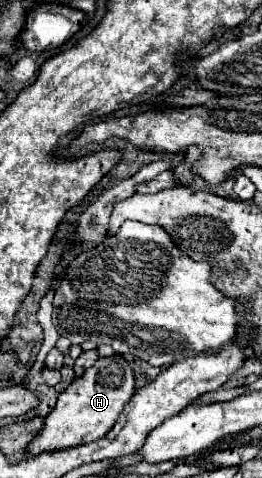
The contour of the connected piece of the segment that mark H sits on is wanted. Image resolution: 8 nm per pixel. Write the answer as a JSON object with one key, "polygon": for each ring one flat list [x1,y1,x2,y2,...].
{"polygon":[[113,354,113,356,99,358,91,368,87,368,81,376,77,376,59,394,55,410,45,418,45,428,27,446,27,452,37,454,43,450,61,450,67,446,77,446,101,438,111,430,123,406,131,400,131,394,135,394,135,376,125,356]]}

